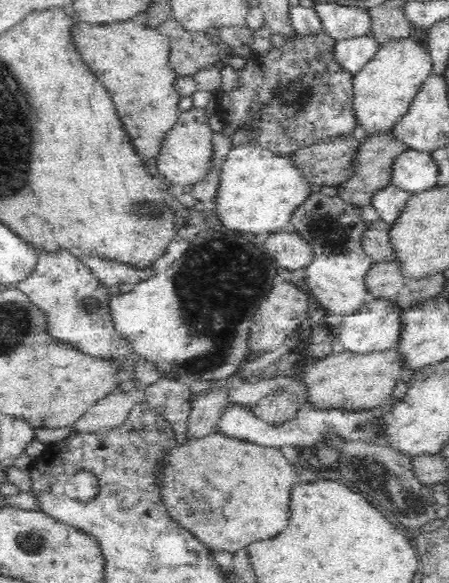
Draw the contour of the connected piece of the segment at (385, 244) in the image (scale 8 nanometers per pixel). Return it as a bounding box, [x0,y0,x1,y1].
[362,205,398,263]

